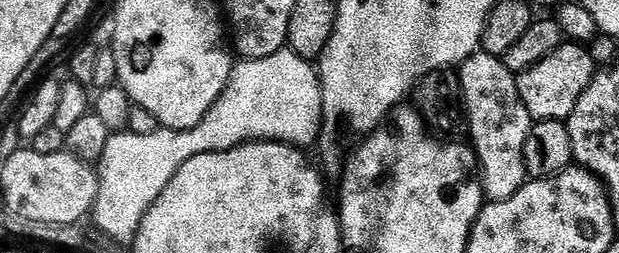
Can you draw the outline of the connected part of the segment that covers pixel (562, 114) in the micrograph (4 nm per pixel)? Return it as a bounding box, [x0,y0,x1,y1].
[516,41,597,121]

